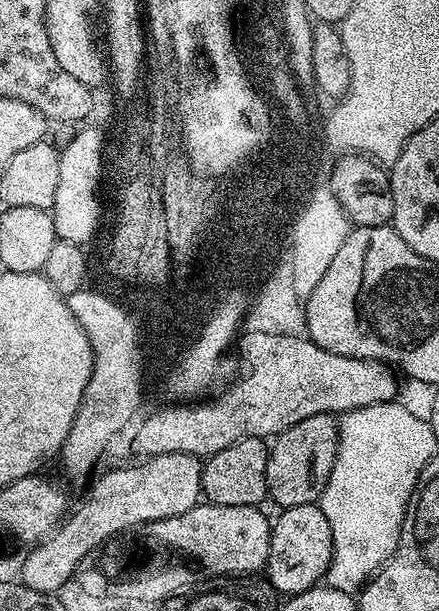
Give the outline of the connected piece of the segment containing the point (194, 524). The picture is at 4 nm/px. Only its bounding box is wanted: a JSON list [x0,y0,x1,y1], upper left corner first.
[179,502,271,571]

